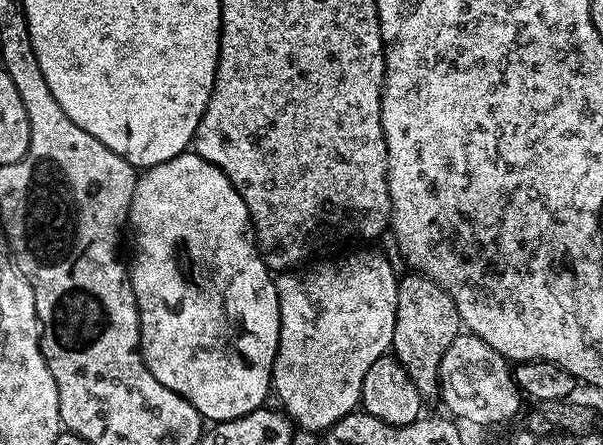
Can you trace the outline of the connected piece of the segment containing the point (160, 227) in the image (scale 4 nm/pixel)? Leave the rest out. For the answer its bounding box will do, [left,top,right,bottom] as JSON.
[129,151,281,423]

